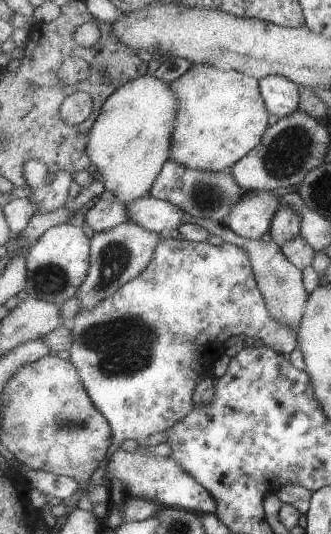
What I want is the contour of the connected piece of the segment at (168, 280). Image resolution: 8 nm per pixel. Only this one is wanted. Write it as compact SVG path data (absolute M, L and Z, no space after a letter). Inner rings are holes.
M163 234L160 242L153 262L141 276L128 282L101 305L90 311L81 311L72 320L74 345L70 350L70 359L78 366L95 404L110 420L114 428L114 443L91 482L86 482L85 487L81 487L70 499L63 500L67 502L69 510L77 508L80 494L87 494L91 485L111 486L106 477L108 462L125 439L140 441L157 432L169 431L191 414L197 405L198 386L211 376L215 362L225 354L227 342L233 336L245 334L253 336L255 340L259 338L265 342L265 346L286 355L299 349L299 333L277 321L270 313L266 295L258 283L258 276L254 273L254 266L251 266L245 248L237 248L237 254L233 243L209 244L208 241L195 242L167 234ZM235 268L243 268L245 274L235 274ZM209 344L213 344L215 354L209 354Z

